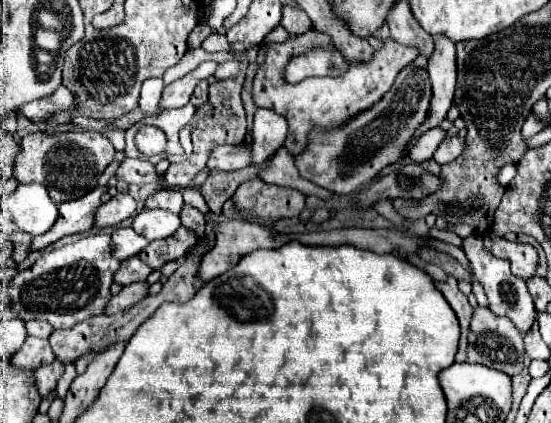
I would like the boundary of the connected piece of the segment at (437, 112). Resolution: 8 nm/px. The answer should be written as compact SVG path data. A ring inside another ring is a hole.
M441 35L435 37L435 53L429 59L427 73L429 73L431 89L433 89L433 97L431 97L431 105L429 105L429 121L425 121L425 125L421 125L421 129L417 131L417 137L413 139L413 145L425 131L437 127L447 117L447 111L453 105L455 81L457 81L455 43L453 41L449 41L447 37L441 37Z

